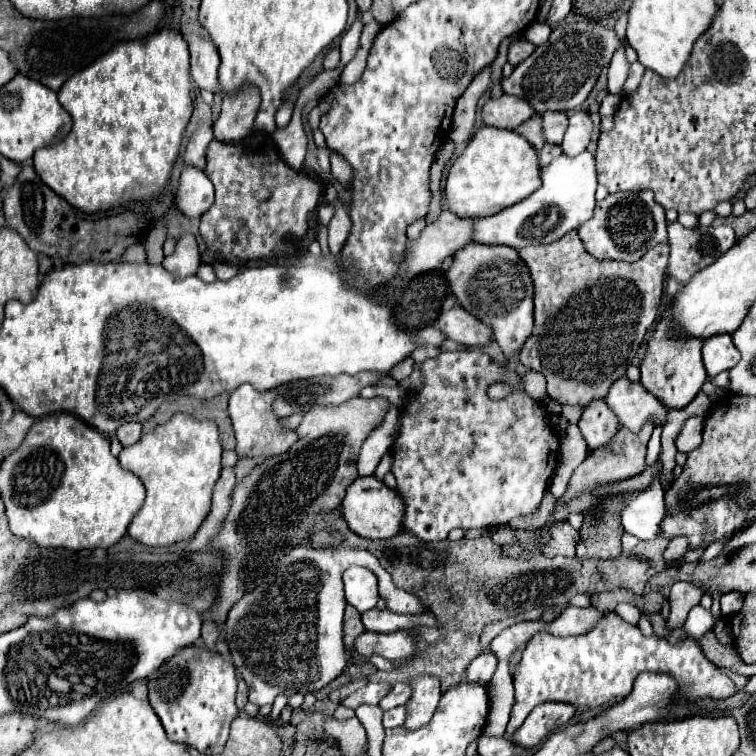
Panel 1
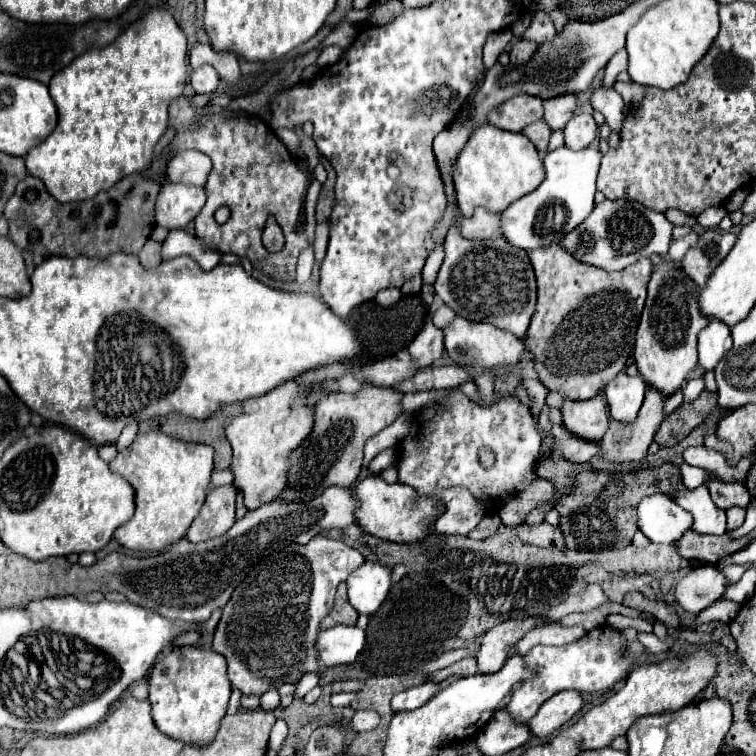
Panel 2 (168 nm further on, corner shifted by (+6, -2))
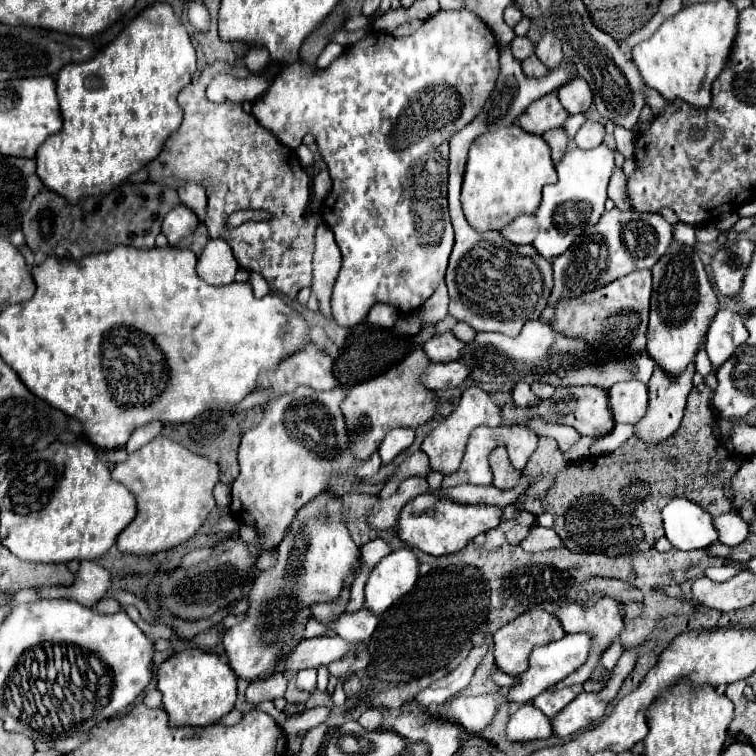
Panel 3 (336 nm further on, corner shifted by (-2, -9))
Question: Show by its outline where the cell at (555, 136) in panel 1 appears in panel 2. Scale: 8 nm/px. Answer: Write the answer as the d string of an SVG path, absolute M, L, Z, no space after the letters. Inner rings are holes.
M563 94L557 98L549 98L543 102L545 106L545 122L551 126L551 130L565 128L569 118L573 116L577 108L577 96L575 94Z

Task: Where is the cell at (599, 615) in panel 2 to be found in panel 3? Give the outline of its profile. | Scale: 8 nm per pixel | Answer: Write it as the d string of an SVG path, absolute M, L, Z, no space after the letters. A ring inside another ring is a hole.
M541 609L527 611L527 613L519 615L515 621L501 627L493 635L493 639L495 639L495 665L507 675L513 675L513 677L521 675L527 669L527 659L529 659L529 653L531 653L533 647L549 645L549 643L553 643L557 639L563 639L563 637L565 637L565 629L555 615L545 613Z

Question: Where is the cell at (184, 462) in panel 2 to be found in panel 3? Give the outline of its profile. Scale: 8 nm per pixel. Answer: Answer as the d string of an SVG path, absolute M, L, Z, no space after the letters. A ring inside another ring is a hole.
M161 435L131 453L125 463L115 465L111 475L137 499L137 517L117 539L117 547L123 553L155 555L185 543L199 531L205 517L215 507L213 487L219 481L217 463L195 455L187 447Z

